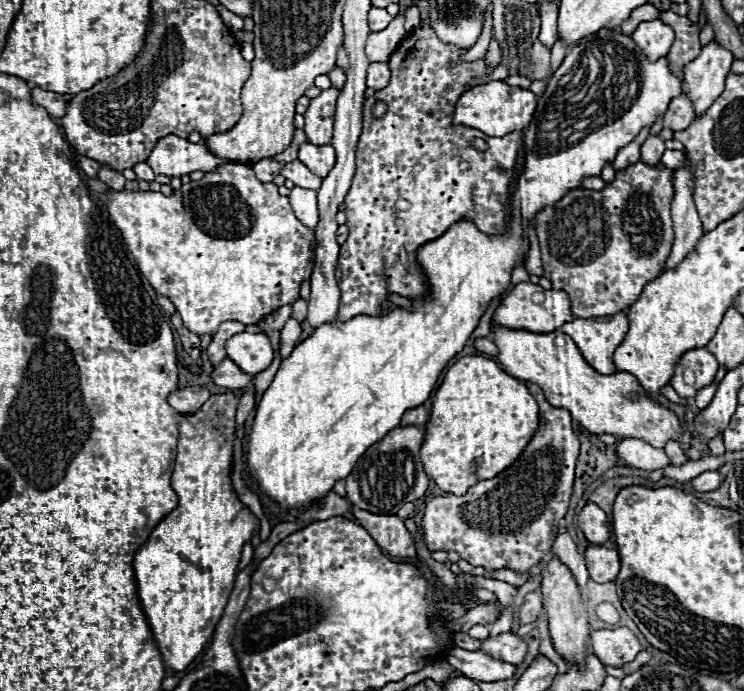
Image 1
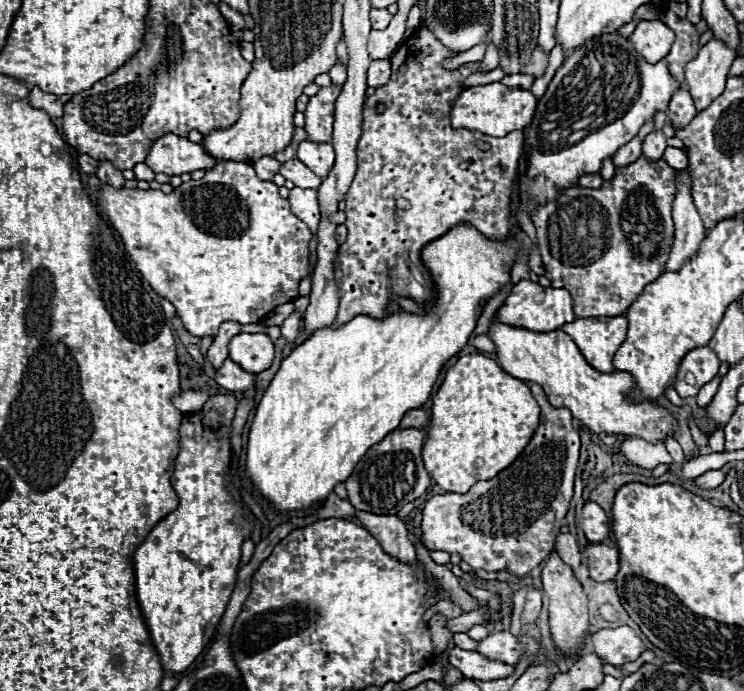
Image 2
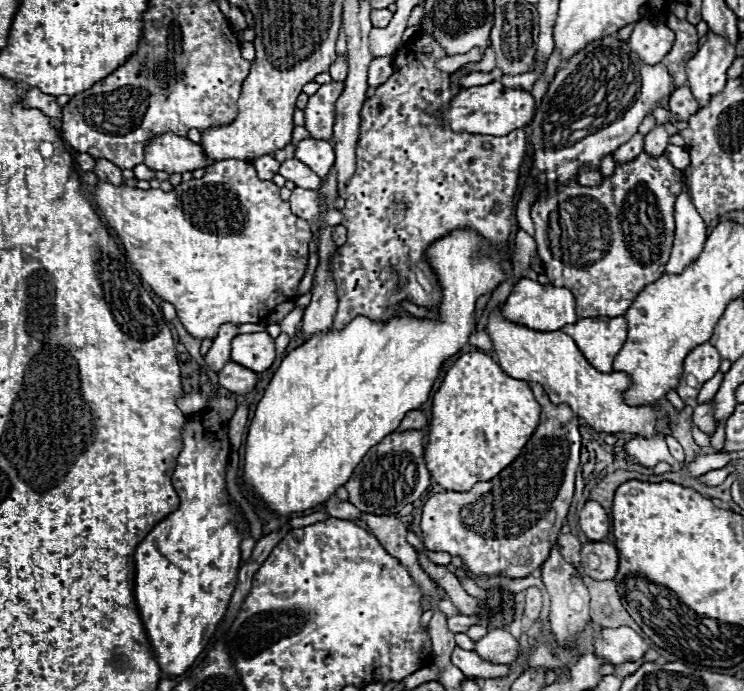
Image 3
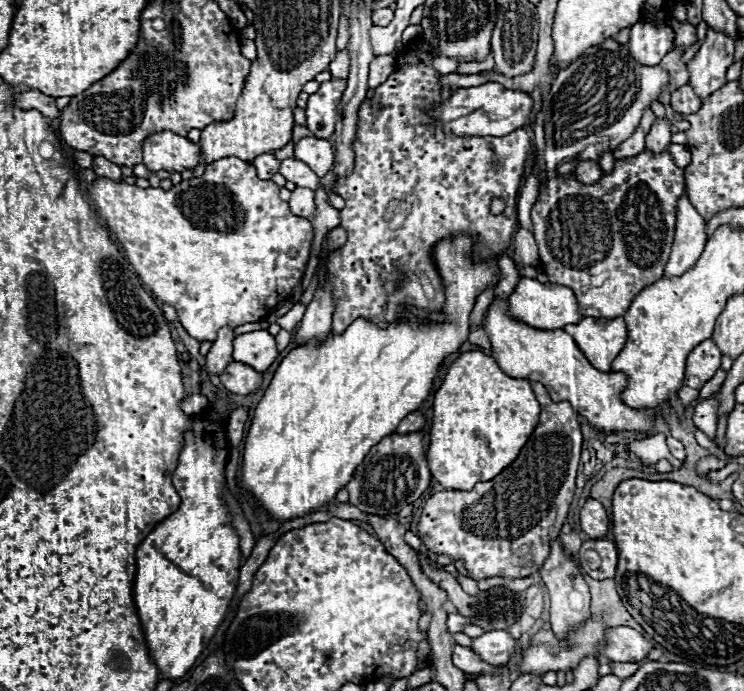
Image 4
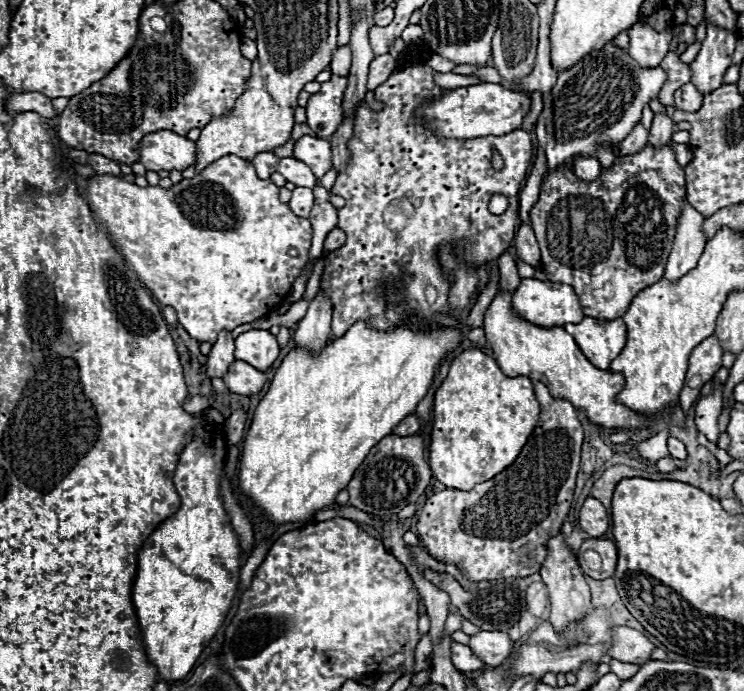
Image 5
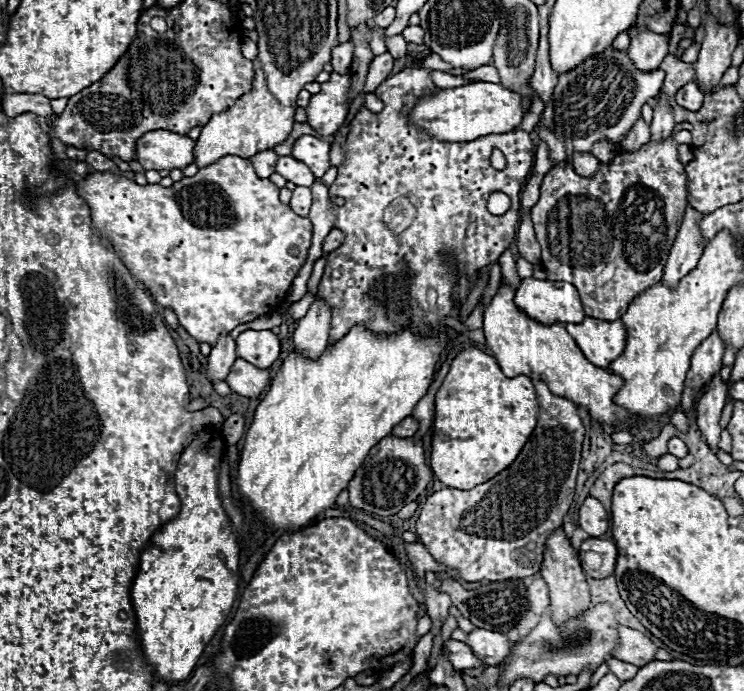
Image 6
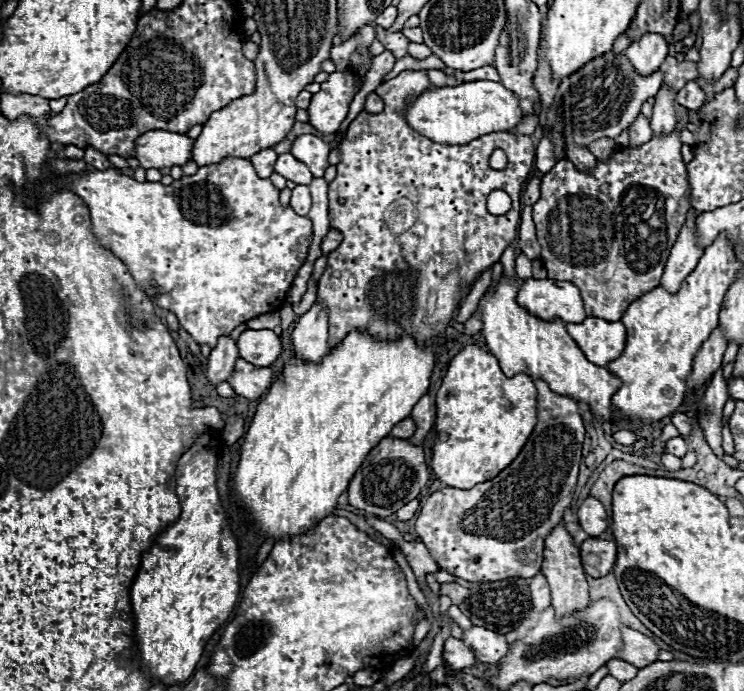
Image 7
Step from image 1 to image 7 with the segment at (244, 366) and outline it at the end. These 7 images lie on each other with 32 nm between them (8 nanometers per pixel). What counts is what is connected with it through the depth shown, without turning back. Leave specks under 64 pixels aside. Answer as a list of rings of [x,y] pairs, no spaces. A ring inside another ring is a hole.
[[[246,330],[238,338],[238,354],[254,366],[270,366],[280,356],[280,336],[272,330]]]

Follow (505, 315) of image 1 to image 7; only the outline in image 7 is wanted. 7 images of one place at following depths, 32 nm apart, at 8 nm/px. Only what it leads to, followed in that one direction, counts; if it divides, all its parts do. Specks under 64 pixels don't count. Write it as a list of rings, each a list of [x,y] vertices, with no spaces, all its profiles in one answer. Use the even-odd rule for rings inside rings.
[[[528,278],[520,286],[516,302],[540,320],[558,318],[566,324],[578,324],[586,318],[580,290],[572,282]]]

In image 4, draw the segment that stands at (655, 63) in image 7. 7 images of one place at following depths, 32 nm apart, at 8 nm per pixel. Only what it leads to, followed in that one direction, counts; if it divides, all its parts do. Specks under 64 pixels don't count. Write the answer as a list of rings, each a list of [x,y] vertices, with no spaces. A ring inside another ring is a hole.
[[[636,22],[630,30],[630,54],[644,66],[656,66],[672,50],[674,30],[668,26],[654,26],[650,22]]]

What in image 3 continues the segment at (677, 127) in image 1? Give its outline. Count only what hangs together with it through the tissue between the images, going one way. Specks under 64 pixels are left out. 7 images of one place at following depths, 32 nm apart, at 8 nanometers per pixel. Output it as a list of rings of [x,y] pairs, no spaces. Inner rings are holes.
[[[688,86],[676,88],[670,96],[670,118],[674,122],[688,122],[698,112],[698,104]]]

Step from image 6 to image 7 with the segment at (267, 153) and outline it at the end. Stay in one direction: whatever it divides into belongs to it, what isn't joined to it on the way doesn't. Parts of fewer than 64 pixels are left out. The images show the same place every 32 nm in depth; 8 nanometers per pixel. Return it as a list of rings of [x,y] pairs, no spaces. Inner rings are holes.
[[[266,148],[266,150],[260,150],[258,154],[254,154],[254,156],[250,158],[250,162],[254,164],[256,174],[258,174],[260,178],[270,178],[270,174],[274,172],[276,158],[278,158],[278,154],[276,154],[272,148]]]

